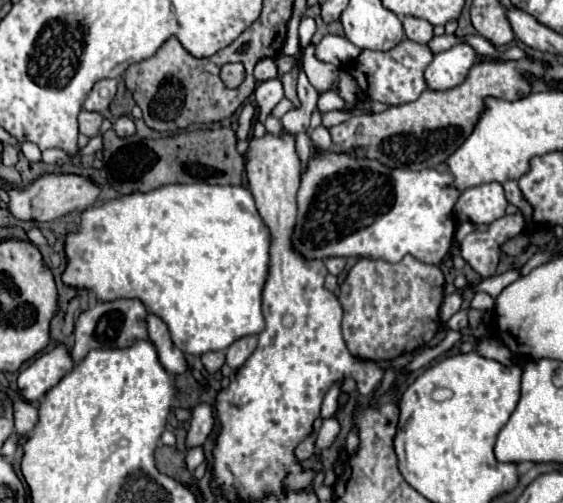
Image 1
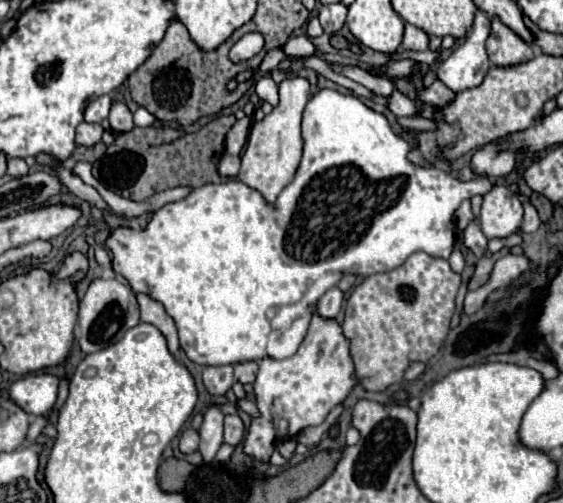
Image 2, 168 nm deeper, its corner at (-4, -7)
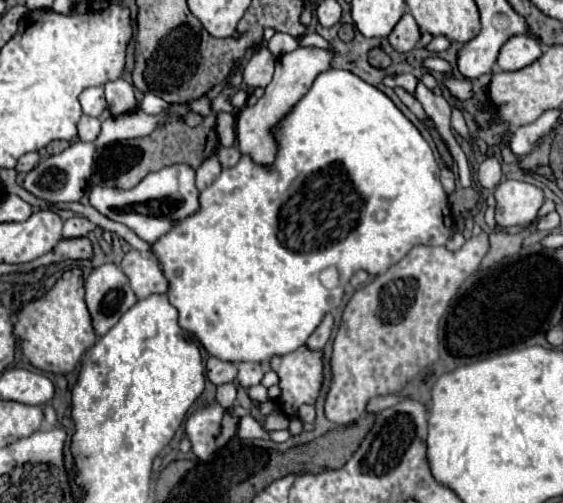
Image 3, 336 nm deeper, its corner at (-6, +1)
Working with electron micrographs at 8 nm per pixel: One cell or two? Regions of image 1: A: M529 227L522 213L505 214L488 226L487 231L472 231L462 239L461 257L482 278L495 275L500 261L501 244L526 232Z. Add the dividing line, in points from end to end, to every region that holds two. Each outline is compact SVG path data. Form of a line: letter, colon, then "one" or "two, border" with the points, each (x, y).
A: one

